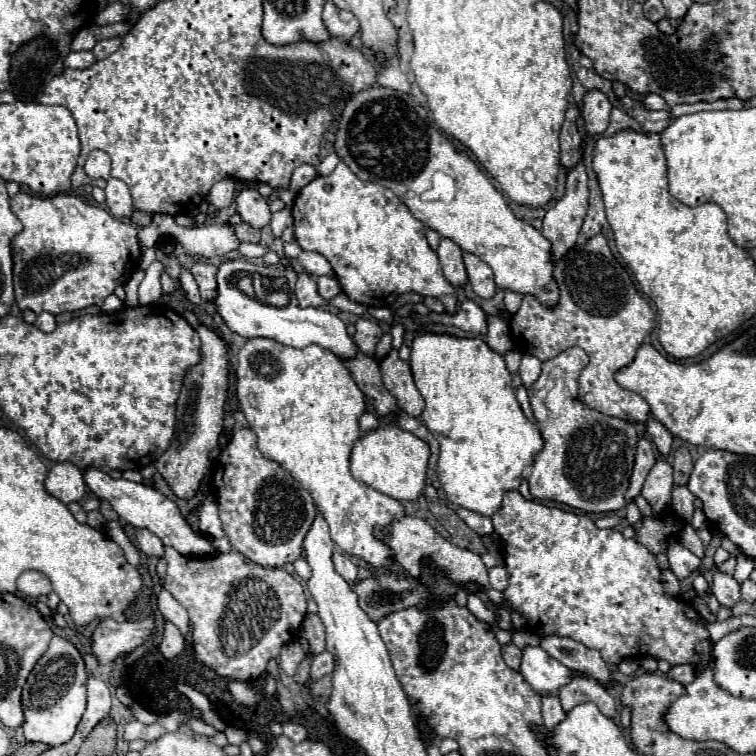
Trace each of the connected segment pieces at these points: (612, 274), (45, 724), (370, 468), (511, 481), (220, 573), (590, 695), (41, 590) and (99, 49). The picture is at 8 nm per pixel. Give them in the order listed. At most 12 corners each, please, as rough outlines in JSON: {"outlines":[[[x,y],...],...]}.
{"outlines":[[[602,234],[562,256],[554,308],[524,296],[514,348],[590,362],[580,400],[644,424],[614,374],[654,326]],[[54,636],[22,692],[28,742],[54,748],[86,710],[84,662]],[[384,424],[354,444],[350,472],[394,500],[426,482],[426,442]],[[426,332],[410,368],[448,500],[492,516],[542,450],[502,354]],[[166,548],[194,656],[256,680],[296,640],[306,592],[236,550]],[[588,674],[572,678],[558,696],[566,712],[594,702],[612,718],[614,698]],[[28,570],[18,578],[18,590],[26,596],[48,596],[48,576]],[[122,36],[98,40],[92,54],[102,60],[116,52]]]}

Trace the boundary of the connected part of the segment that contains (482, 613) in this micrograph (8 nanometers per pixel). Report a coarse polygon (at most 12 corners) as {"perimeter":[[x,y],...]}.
{"perimeter":[[468,594],[468,610],[476,618],[494,622],[494,614],[476,594]]}

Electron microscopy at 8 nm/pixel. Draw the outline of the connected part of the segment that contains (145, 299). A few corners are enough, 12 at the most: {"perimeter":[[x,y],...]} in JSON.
{"perimeter":[[148,266],[138,288],[140,304],[154,304],[162,296],[164,266]]}

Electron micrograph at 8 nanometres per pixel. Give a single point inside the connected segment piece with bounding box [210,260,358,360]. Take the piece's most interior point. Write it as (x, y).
(249, 316)

